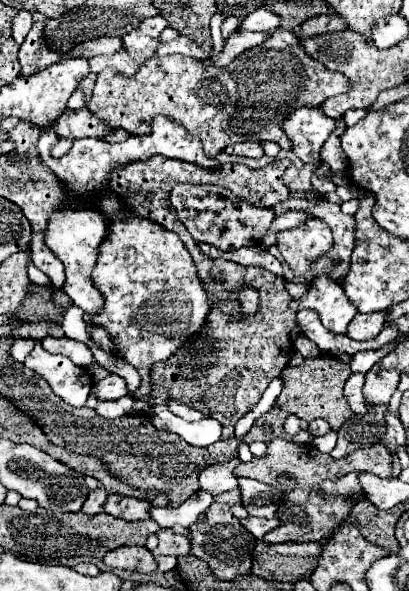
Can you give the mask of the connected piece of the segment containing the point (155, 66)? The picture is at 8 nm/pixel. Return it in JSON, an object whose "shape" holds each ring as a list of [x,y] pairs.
{"shape":[[[276,29],[264,43],[240,53],[226,67],[204,67],[198,59],[174,53],[148,59],[132,77],[122,77],[112,69],[106,69],[98,75],[86,107],[110,129],[124,129],[130,135],[146,135],[152,115],[172,115],[172,119],[182,123],[190,135],[196,135],[202,141],[206,157],[214,157],[226,145],[240,141],[272,141],[282,149],[290,149],[292,145],[288,143],[288,137],[284,137],[280,127],[280,123],[284,123],[284,115],[304,105],[320,107],[324,99],[340,95],[342,91],[348,91],[348,87],[350,83],[344,75],[328,71],[326,67],[320,67],[320,63],[316,63],[314,59],[308,59],[298,43],[298,37],[292,31]]]}

